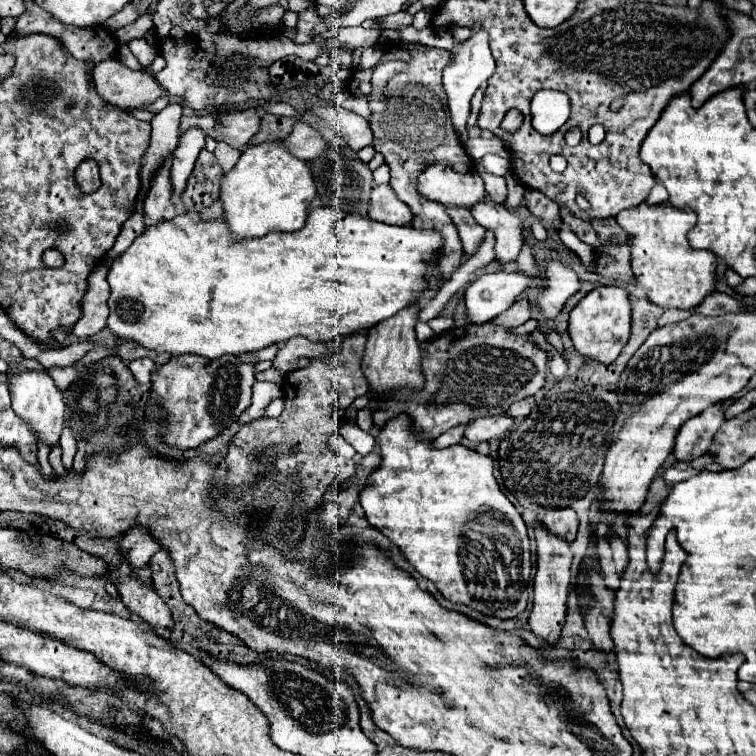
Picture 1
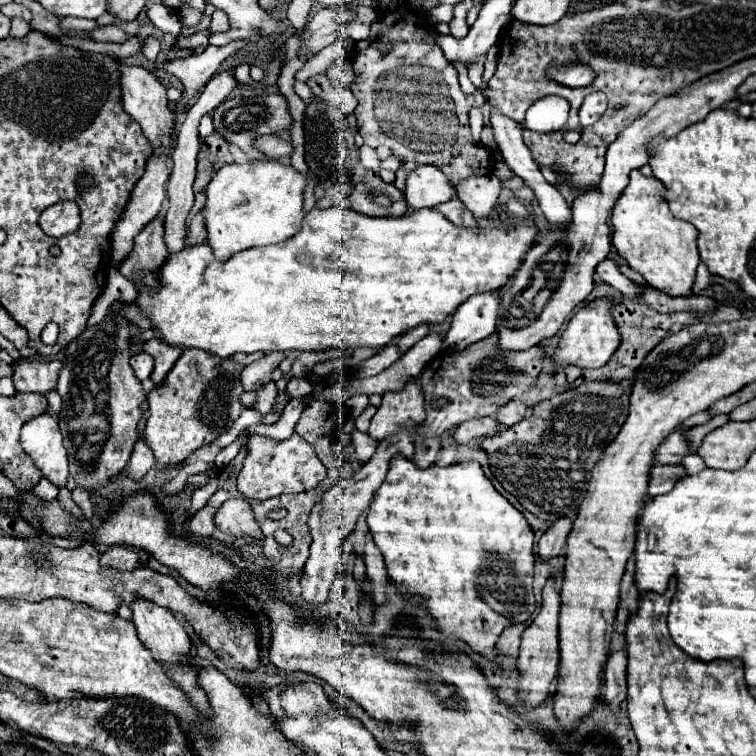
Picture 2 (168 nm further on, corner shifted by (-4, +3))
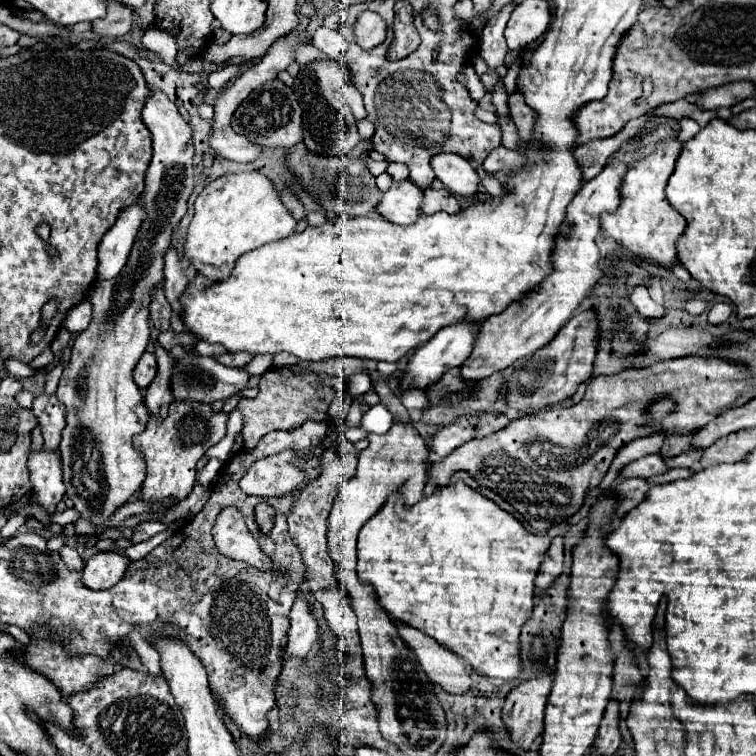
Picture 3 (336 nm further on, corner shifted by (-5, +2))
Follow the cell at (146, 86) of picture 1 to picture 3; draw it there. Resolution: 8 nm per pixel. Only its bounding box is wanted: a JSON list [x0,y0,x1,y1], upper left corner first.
[57,89,193,527]

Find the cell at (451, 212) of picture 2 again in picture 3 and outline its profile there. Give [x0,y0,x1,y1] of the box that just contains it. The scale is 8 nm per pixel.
[423,185,461,215]

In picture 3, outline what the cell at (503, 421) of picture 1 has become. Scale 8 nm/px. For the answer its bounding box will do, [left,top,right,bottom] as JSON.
[429,417,475,457]

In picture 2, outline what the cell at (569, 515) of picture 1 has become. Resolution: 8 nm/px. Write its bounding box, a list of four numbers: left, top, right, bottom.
[538,518,572,560]

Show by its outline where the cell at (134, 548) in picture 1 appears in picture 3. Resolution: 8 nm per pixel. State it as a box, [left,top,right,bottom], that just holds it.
[83,551,131,589]

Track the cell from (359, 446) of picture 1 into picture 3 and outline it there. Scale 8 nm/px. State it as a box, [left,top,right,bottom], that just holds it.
[287,447,357,591]

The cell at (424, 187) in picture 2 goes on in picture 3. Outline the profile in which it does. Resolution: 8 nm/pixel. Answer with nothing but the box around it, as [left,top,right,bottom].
[379,181,423,225]

